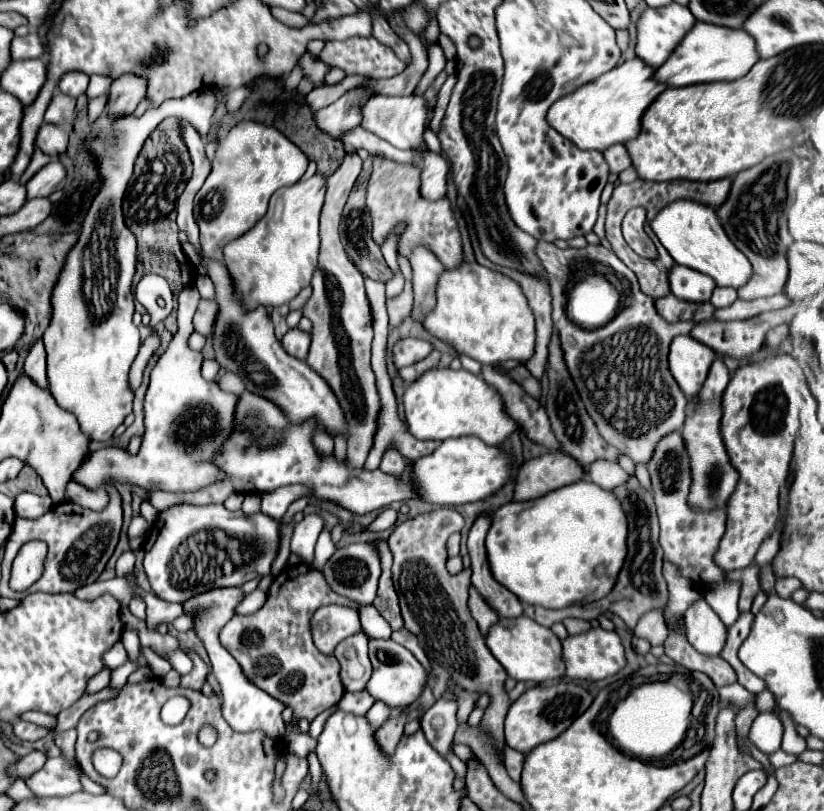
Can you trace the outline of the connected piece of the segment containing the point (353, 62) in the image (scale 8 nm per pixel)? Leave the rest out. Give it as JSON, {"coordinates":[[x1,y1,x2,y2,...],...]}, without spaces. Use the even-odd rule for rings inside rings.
{"coordinates":[[350,37,346,41,328,41,320,59,326,65,340,67,348,75,362,77,394,77,406,69,398,55,382,45,376,37]]}

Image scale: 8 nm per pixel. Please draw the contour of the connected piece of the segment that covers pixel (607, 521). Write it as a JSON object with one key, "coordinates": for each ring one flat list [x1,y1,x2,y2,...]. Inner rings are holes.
{"coordinates":[[580,479,538,499,508,503,506,507,506,513,494,519,490,539,486,537,486,551,496,581,508,587,522,603,540,605,544,609,564,609,578,603,592,603,612,591,620,565,624,563,628,535,624,511,620,511,620,503,616,503,612,491,598,487,590,479],[596,567,604,567,604,573,598,575]]}

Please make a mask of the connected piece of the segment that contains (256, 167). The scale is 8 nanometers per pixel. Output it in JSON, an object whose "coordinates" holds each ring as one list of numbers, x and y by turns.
{"coordinates":[[242,121,236,127,232,127,228,135,220,141,216,157,212,161,212,171,206,183,202,185,202,189,198,191,196,203,194,203,194,219,200,227,200,245,204,255,210,259,222,261,224,245,244,235,244,231,252,229,256,221,264,217,272,193,280,187,296,183,304,175,306,167,308,167,308,157,290,139,284,139,284,135,274,127,268,127,256,121]]}

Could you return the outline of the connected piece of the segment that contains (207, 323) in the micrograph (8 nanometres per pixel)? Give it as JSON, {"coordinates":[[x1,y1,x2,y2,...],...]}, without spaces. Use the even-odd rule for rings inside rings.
{"coordinates":[[200,301,194,315,194,329,198,333,210,333,216,319,216,301]]}

